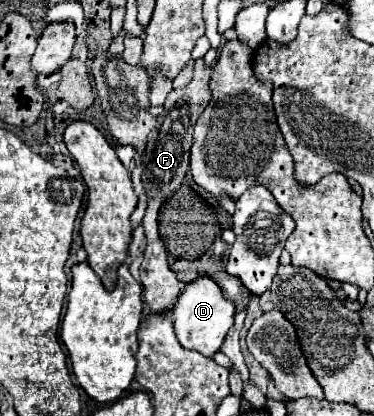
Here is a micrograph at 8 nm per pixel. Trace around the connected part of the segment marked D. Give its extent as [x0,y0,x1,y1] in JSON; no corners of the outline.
[171,276,235,356]

